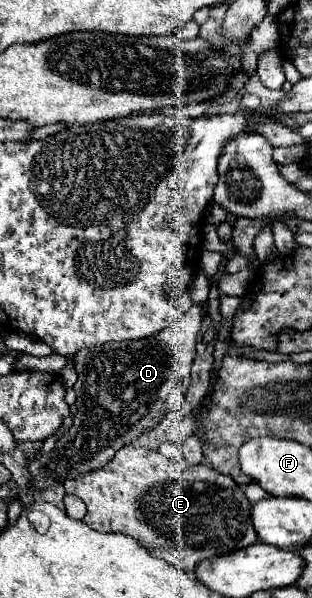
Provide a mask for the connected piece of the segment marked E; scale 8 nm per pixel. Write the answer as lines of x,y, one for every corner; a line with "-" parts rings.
129,444
129,446
123,446
123,450
119,450
119,452
115,454
115,458
111,458
111,462
107,462
103,468
93,470
93,472
87,472
87,474
81,474
79,478
67,480
67,482
65,482
65,492
67,492
67,494
75,494
75,496
79,496
79,498
85,502
87,514
85,514
83,522
85,522
87,526
91,526
91,528
97,530
97,532
121,532
121,534
131,534
133,538
139,538
141,546
147,548
153,556
163,558
165,562
173,564
175,568
179,568
179,570
183,570
183,572
193,572
195,566
197,566
201,560
205,560
205,558
231,554
231,552
235,552
235,550
241,550
241,548
251,546
251,544
257,542
255,528
251,526
251,502
247,500
245,492
241,490
241,486
239,486
231,476
221,474
221,472
213,470
213,468
207,466
207,464
191,466
191,464
185,462
185,460
179,462
179,460
173,460
173,458
165,458
165,456
161,456
157,450
151,450
151,448
141,448
141,446
131,446
131,444

